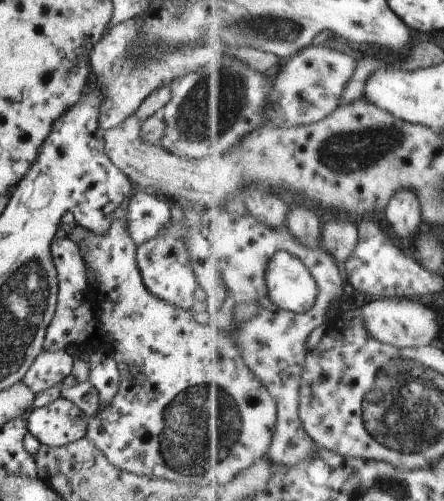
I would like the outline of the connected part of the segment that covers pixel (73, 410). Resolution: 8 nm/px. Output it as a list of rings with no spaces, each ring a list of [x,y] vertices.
[[[67,394],[32,408],[25,418],[27,431],[50,447],[65,446],[87,435],[89,417]]]

